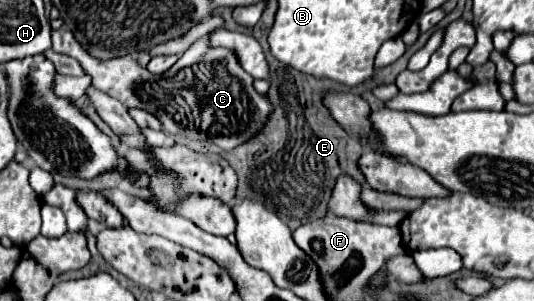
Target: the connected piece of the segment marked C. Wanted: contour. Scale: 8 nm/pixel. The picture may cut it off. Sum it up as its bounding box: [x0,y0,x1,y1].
[52,27,272,151]

